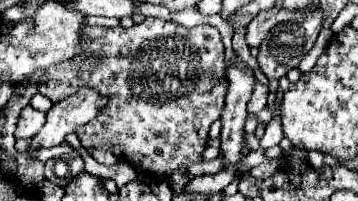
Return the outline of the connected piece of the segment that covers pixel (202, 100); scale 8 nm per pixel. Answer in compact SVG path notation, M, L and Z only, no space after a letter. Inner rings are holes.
M145 18L131 28L87 26L87 34L91 34L91 46L79 58L47 70L51 78L39 90L51 102L75 94L81 86L93 86L111 98L95 120L77 130L81 144L87 150L109 150L161 178L179 166L199 162L209 126L221 116L227 96L225 48L219 30L209 24L185 28L177 22ZM91 54L99 56L103 66L91 72L79 70L79 62Z

